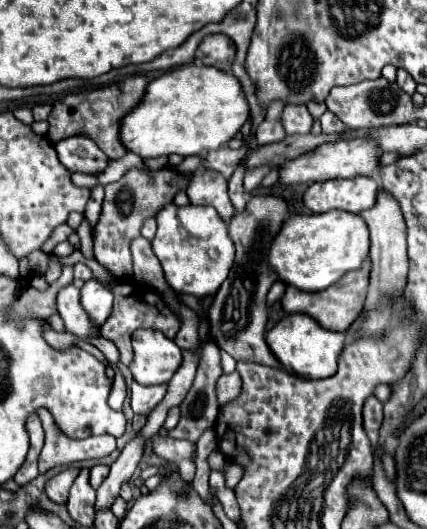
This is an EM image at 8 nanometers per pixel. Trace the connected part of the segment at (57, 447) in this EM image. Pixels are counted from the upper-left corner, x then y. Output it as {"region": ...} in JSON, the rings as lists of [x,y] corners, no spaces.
{"region":[[[46,408],[36,410],[36,414],[40,416],[42,428],[46,432],[46,442],[40,452],[40,464],[38,464],[40,474],[58,466],[68,466],[84,460],[100,460],[116,450],[116,438],[108,434],[84,440],[72,440],[58,430],[52,414]]]}

